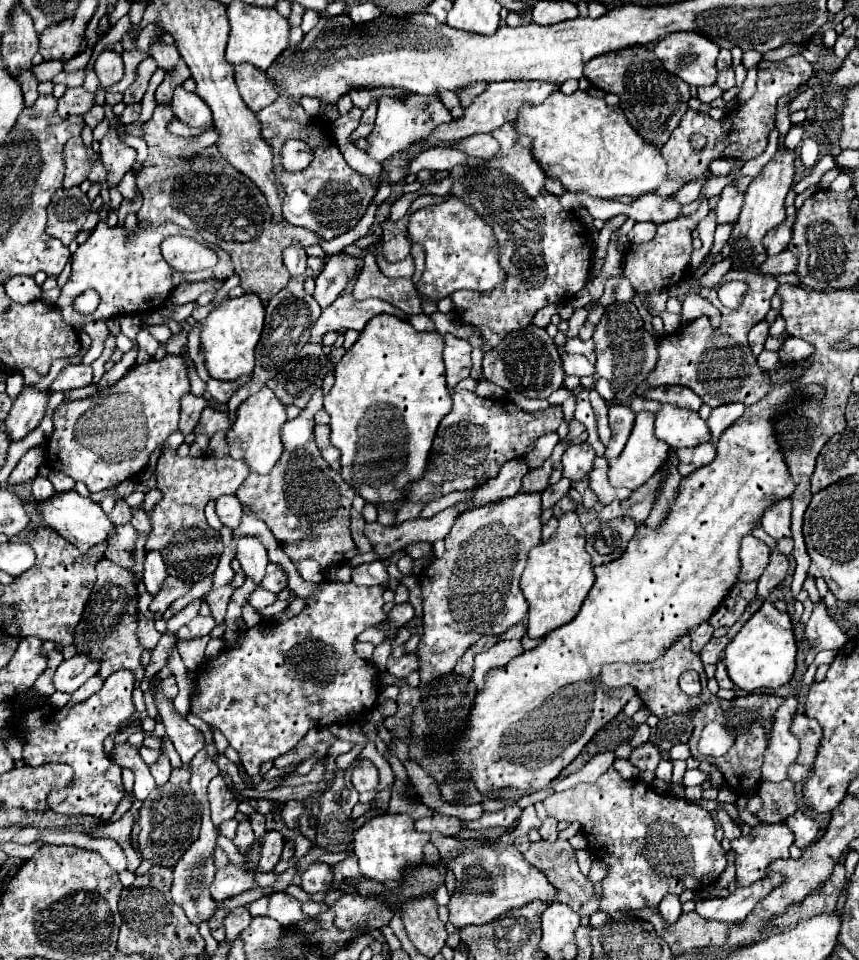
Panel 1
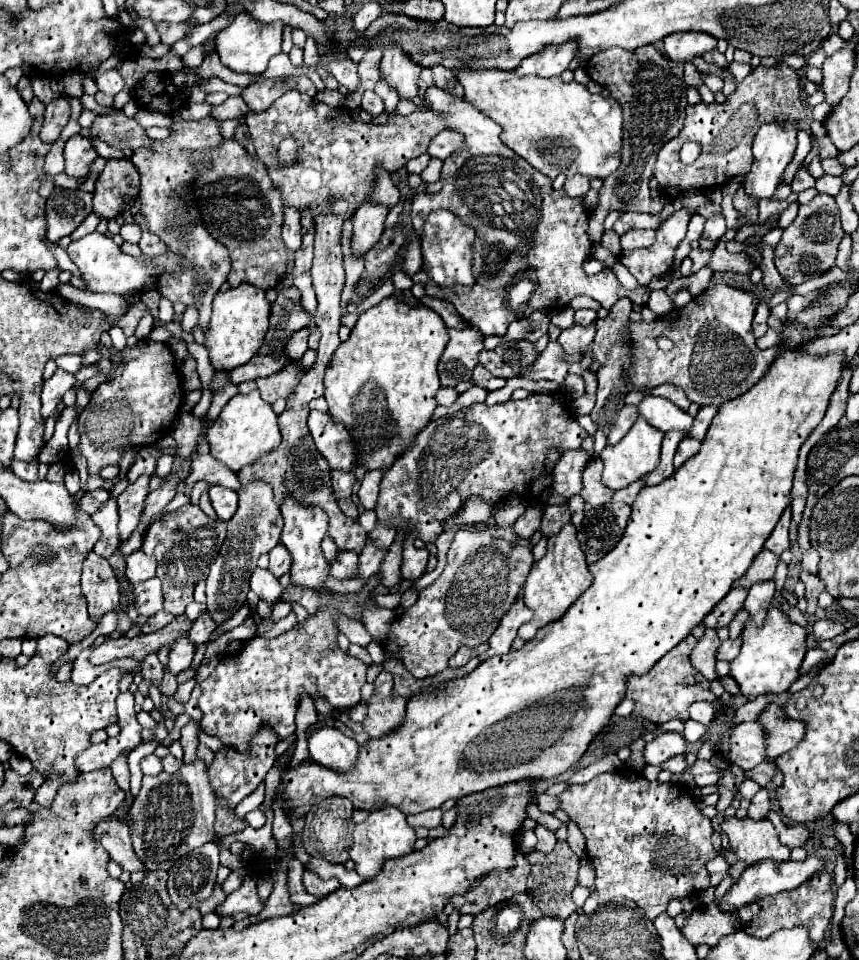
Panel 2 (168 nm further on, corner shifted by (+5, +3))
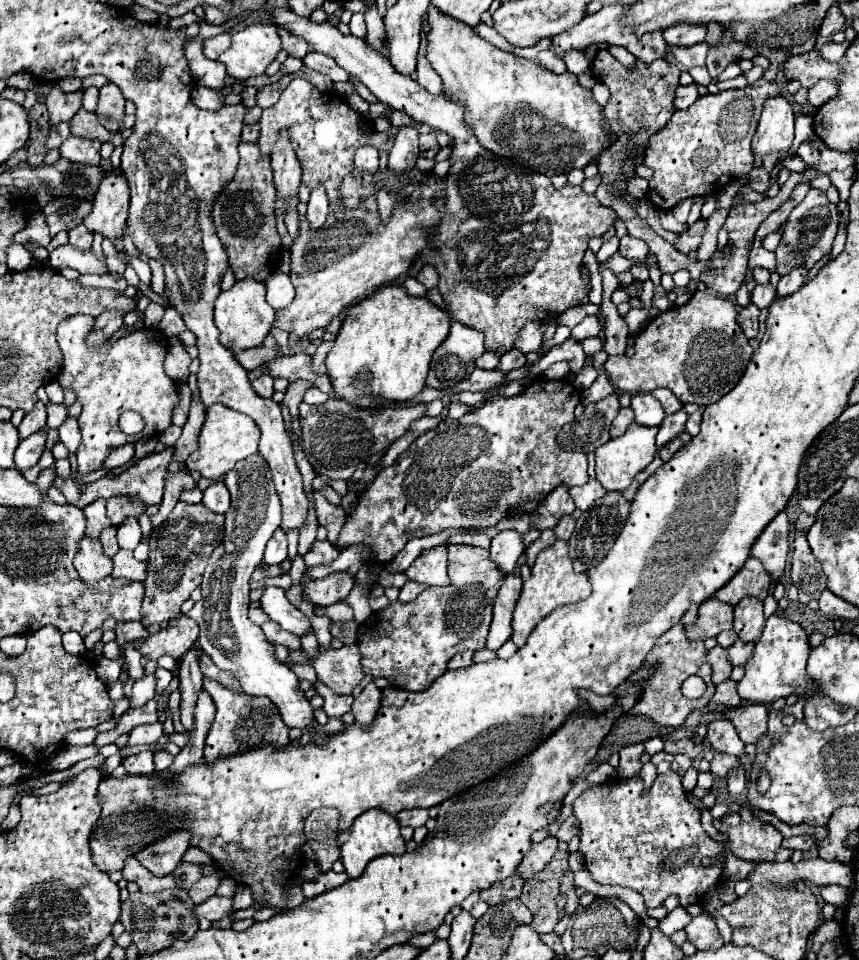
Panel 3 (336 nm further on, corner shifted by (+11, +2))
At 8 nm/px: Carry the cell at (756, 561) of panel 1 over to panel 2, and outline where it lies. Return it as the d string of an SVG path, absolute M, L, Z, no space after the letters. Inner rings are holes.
M763 548L763 550L755 556L751 568L749 568L739 580L735 580L733 586L735 586L735 588L739 588L739 586L749 588L749 586L753 586L755 582L761 582L761 580L773 578L773 576L775 576L777 560L779 560L779 558L777 558L773 552L769 552L769 550Z

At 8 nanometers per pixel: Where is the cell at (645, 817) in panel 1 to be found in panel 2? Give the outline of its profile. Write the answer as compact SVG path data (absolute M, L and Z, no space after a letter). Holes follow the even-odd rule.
M623 768L595 776L589 784L569 786L559 798L559 808L575 820L587 840L587 858L595 866L595 888L599 904L613 902L615 898L633 900L647 918L657 918L667 910L667 902L673 898L685 898L697 890L709 888L707 862L717 856L711 844L711 820L703 816L693 798L679 786L649 782L641 772Z

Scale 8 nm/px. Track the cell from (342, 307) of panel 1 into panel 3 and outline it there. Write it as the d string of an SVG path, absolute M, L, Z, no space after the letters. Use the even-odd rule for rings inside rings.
M255 347L255 349L247 349L247 351L239 351L239 353L235 353L235 359L237 359L247 371L251 371L251 369L255 369L255 367L267 363L269 359L273 359L273 357L277 355L277 351L281 351L281 349L279 349L279 347L277 347L277 349Z

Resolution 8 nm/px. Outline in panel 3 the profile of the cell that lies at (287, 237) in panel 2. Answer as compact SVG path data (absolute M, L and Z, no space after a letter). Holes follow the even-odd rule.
M281 131L277 143L273 145L271 153L271 169L275 175L275 187L281 201L287 203L287 199L297 193L301 183L301 163L295 155L295 149L291 147L287 131Z

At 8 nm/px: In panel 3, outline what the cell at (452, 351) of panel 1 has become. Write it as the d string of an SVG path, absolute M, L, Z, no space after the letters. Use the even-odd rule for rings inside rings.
M453 323L449 337L437 347L427 375L427 387L453 387L475 369L475 359L485 353L483 335L461 323Z

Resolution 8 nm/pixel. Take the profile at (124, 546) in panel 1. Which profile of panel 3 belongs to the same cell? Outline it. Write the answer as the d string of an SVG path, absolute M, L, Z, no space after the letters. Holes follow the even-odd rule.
M97 499L97 501L93 501L91 505L83 507L83 515L85 515L85 519L87 519L85 535L89 535L89 537L93 537L93 539L97 539L99 533L101 533L101 529L103 529L105 525L109 525L109 519L107 519L107 515L105 515L105 499Z

